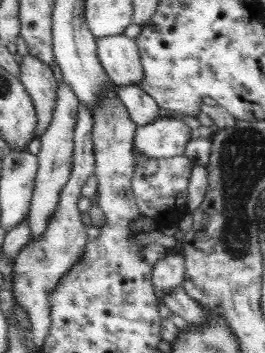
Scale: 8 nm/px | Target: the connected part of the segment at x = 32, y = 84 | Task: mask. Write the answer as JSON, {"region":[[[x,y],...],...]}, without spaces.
{"region":[[[28,54],[21,63],[22,77],[21,80],[32,94],[39,114],[39,130],[37,136],[41,139],[50,124],[54,122],[58,92],[61,86],[48,64],[36,58],[34,54]]]}

